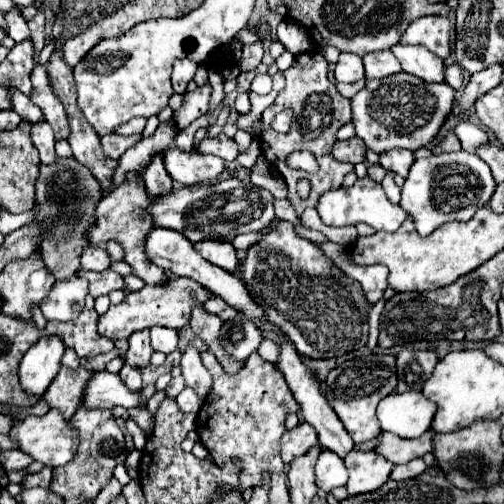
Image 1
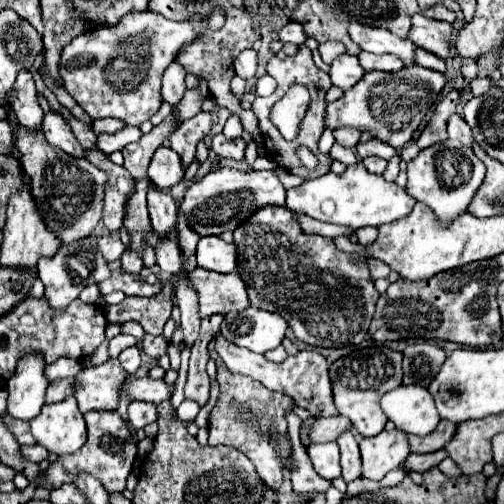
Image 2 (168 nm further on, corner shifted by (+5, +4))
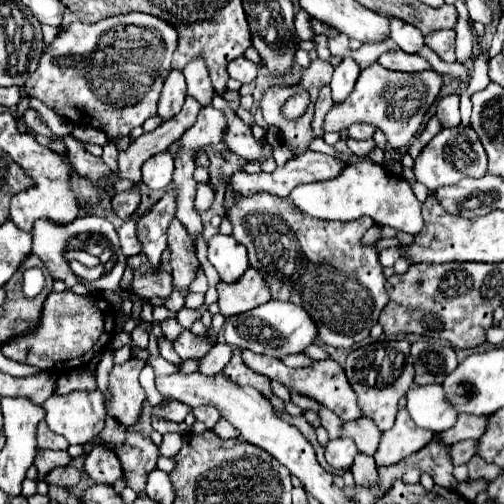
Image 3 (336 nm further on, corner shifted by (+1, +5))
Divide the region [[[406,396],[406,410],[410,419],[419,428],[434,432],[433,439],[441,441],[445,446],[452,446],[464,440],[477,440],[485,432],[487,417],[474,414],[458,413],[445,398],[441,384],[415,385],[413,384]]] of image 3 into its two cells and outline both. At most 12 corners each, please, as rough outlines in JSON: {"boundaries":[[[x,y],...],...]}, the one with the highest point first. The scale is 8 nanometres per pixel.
{"boundaries":[[[413,384],[406,410],[419,428],[436,434],[458,412],[441,384]],[[458,413],[454,426],[434,433],[445,446],[477,440],[487,417]]]}

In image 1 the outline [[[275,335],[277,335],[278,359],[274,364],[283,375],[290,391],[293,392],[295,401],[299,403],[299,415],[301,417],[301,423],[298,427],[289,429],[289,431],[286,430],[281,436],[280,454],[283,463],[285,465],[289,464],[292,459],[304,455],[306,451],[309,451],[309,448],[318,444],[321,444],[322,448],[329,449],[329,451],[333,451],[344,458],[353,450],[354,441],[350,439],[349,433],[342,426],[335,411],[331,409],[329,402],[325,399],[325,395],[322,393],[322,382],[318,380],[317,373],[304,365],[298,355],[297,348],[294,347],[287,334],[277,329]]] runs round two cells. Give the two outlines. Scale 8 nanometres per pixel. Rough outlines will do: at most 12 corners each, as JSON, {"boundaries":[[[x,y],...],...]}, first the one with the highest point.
{"boundaries":[[[277,329],[278,359],[301,421],[322,448],[344,458],[354,441],[304,365],[287,334]],[[301,421],[281,436],[281,459],[287,465],[318,444],[314,427]]]}

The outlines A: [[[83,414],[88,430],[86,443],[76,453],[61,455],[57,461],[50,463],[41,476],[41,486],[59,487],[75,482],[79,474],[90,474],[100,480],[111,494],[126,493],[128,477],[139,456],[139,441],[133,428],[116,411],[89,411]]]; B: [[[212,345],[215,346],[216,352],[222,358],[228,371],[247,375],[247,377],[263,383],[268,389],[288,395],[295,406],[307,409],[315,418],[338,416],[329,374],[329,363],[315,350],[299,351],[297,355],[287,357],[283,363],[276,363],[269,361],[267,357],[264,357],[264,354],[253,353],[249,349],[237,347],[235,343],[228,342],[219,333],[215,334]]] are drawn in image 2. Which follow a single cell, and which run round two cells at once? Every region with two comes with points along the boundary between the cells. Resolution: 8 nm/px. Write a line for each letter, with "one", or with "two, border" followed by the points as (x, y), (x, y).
A: one
B: one

